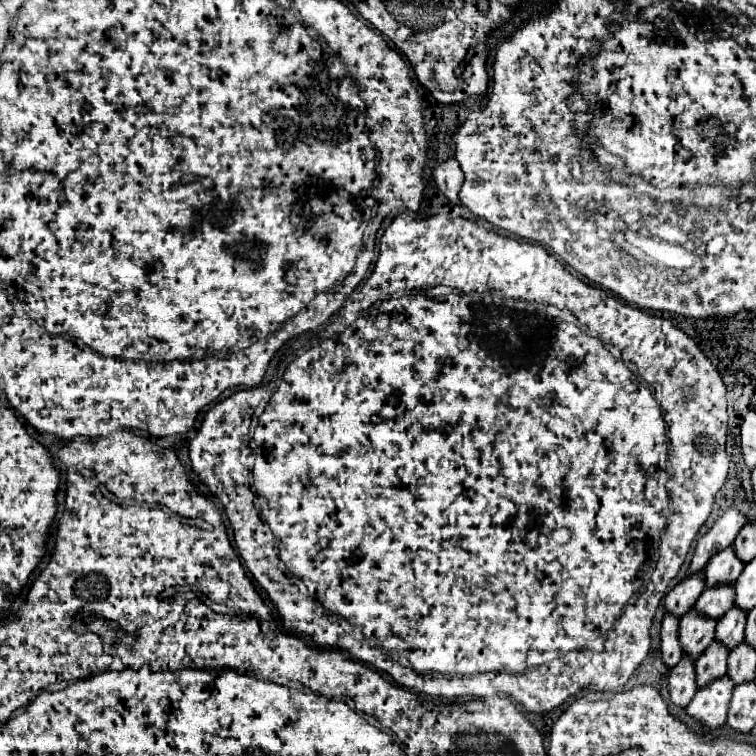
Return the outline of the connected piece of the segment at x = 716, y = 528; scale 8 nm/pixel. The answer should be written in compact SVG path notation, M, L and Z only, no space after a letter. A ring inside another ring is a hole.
M729 508L713 524L713 528L697 540L695 554L693 554L693 560L691 560L691 566L689 566L689 572L687 574L701 572L703 566L711 560L711 556L715 556L715 552L719 552L719 550L723 550L723 548L727 548L727 546L733 544L737 532L743 526L745 526L745 516L739 510Z

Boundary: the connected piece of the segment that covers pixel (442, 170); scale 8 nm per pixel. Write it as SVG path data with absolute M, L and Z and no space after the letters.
M449 158L441 164L437 164L433 168L433 178L435 178L437 186L441 188L441 192L449 198L449 202L455 206L461 206L459 190L463 184L463 172L459 170L459 162L455 162L455 158Z

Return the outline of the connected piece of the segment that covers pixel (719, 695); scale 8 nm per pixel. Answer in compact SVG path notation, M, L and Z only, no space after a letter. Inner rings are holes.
M725 676L709 686L697 690L695 698L687 706L687 714L703 724L707 730L717 730L727 720L727 710L733 694L733 682Z

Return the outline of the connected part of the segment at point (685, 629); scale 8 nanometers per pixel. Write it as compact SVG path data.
M691 608L679 622L679 644L683 646L683 654L697 660L703 650L713 642L715 638L715 620L711 618L699 618L695 610Z

